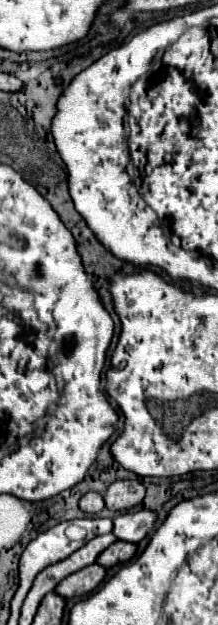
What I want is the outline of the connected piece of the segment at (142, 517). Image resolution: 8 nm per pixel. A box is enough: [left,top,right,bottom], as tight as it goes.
[113,511,155,543]

